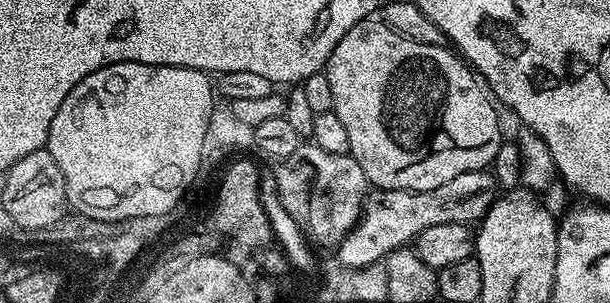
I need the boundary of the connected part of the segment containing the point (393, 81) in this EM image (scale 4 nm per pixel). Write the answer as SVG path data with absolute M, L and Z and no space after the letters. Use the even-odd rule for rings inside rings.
M368 19L357 23L333 47L325 66L329 79L329 87L333 90L333 112L341 119L345 131L349 135L350 156L357 159L361 171L365 171L368 182L375 189L408 189L409 191L433 191L433 187L441 187L441 183L449 183L449 179L457 179L457 175L472 173L478 169L487 169L492 164L505 140L503 129L499 126L499 113L492 94L485 88L484 82L473 72L470 65L450 48L443 49L442 44L426 45L417 43L408 37L402 37L379 19Z

